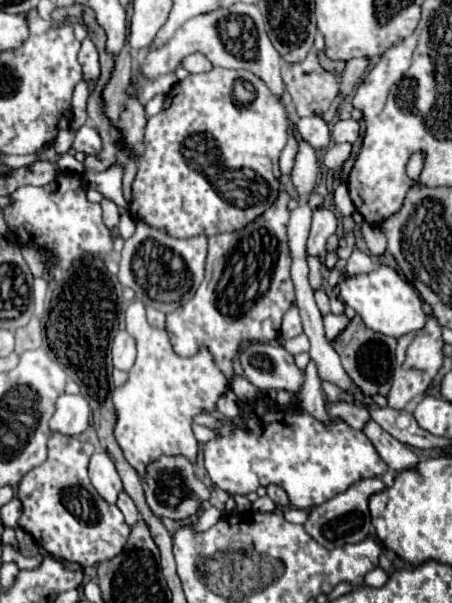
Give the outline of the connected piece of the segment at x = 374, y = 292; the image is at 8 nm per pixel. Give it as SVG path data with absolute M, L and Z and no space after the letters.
M379 266L371 274L345 278L339 284L339 296L347 306L351 306L363 318L365 326L369 326L371 330L377 330L385 336L399 338L403 334L421 330L425 326L427 316L421 310L419 292L389 266Z

